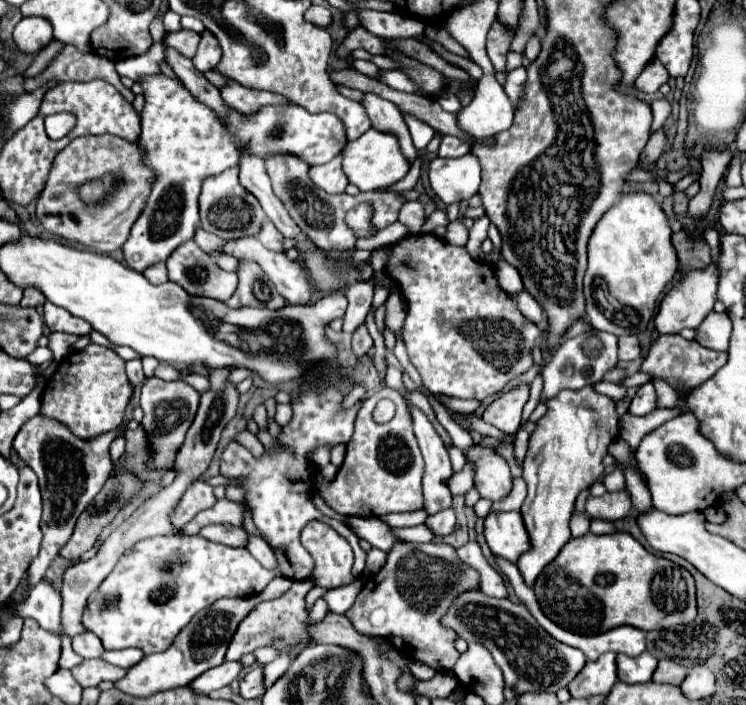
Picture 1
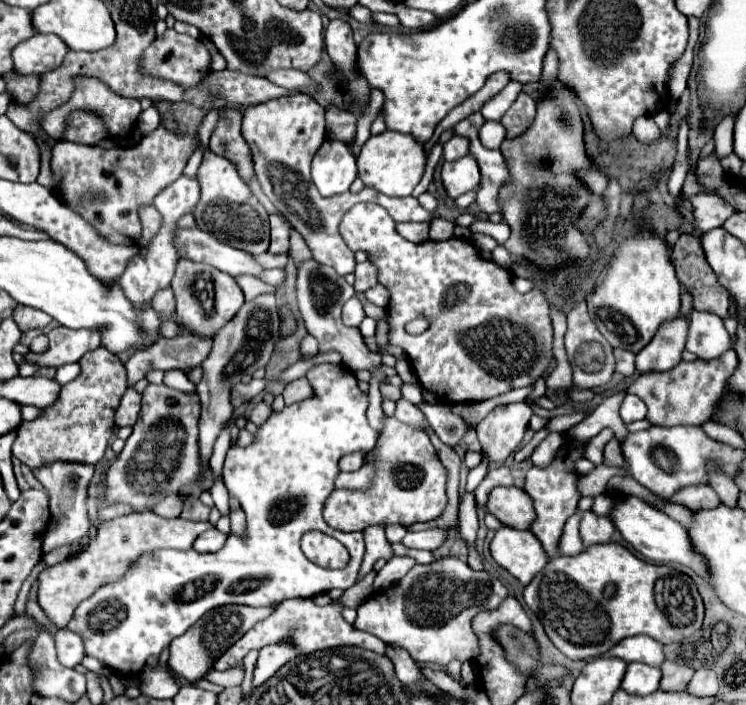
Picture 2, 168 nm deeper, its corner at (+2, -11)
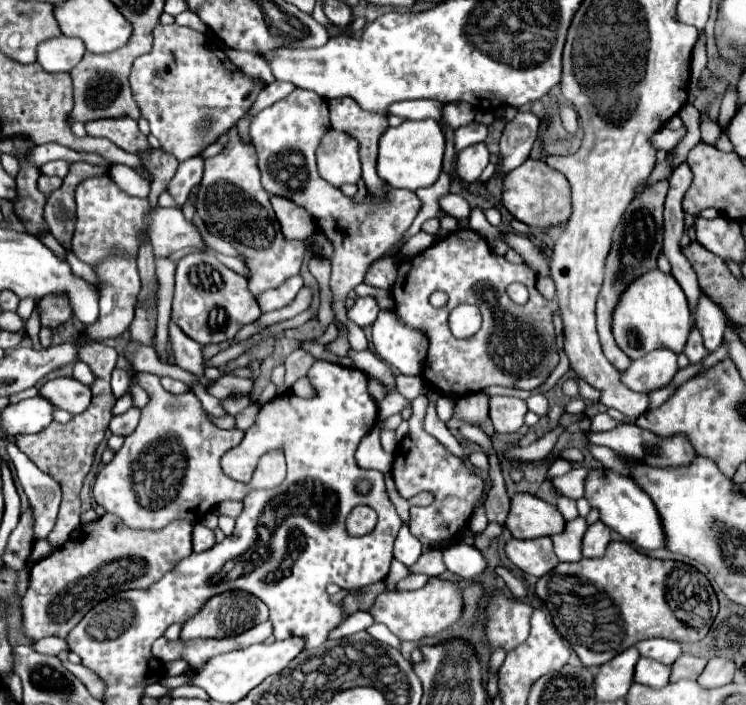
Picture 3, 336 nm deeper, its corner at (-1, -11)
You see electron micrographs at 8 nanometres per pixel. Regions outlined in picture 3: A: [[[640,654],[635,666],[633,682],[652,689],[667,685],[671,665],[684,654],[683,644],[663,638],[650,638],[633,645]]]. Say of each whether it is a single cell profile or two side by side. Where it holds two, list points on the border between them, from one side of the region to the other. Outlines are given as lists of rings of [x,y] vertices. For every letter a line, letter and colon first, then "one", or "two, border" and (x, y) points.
A: two, border (641, 657), (653, 658), (670, 666)

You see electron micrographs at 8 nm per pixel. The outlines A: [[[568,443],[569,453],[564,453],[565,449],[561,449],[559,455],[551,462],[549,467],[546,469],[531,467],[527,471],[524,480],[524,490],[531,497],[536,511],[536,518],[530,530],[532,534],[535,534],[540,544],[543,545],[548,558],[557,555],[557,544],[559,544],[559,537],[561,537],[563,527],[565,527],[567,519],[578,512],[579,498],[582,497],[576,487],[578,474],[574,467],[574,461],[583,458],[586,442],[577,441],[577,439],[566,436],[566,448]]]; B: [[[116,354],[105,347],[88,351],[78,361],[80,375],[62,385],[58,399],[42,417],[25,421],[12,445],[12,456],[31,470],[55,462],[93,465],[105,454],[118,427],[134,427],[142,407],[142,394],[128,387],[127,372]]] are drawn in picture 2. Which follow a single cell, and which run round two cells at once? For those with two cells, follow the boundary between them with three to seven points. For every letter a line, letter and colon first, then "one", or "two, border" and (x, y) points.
A: one
B: two, border (128, 387), (122, 394), (113, 413), (113, 422), (116, 427)

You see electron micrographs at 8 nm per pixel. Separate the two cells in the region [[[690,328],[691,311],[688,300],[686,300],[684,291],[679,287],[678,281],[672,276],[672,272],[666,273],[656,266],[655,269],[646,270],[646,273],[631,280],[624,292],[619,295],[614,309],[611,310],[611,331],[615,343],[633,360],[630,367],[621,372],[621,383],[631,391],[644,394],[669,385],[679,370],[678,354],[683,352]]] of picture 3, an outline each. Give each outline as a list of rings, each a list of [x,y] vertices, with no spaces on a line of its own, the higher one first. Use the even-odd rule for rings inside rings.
[[[658,266],[631,280],[611,310],[611,331],[615,343],[632,360],[641,359],[660,348],[682,353],[690,328],[691,311],[684,291],[672,272],[666,273]]]
[[[660,348],[653,350],[641,359],[633,360],[626,371],[621,372],[621,383],[631,391],[649,394],[653,390],[659,390],[669,385],[678,368],[678,354],[670,349]]]

